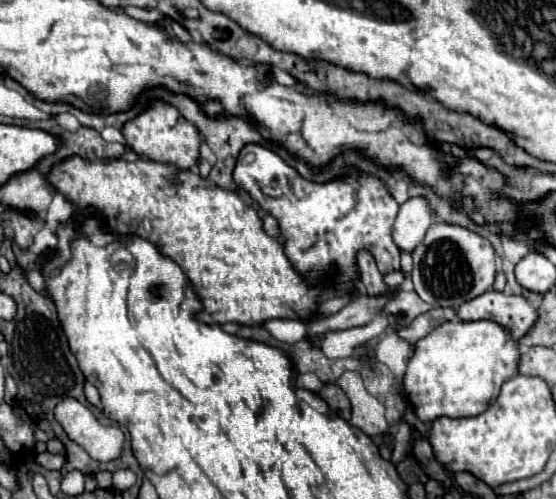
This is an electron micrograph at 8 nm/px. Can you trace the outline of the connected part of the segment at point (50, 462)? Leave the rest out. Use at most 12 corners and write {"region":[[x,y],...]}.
{"region":[[44,451],[38,463],[46,469],[62,469],[66,457]]}

